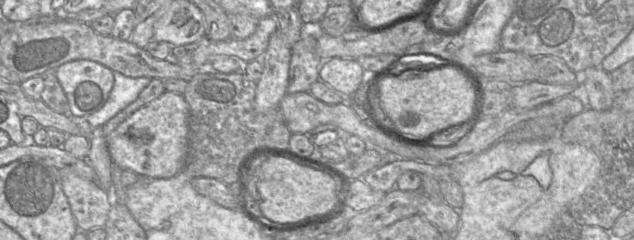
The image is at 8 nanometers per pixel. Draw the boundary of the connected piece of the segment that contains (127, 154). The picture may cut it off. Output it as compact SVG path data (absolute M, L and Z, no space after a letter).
M165 91L133 112L107 136L114 165L147 178L170 178L182 171L189 152L189 106L182 94Z

